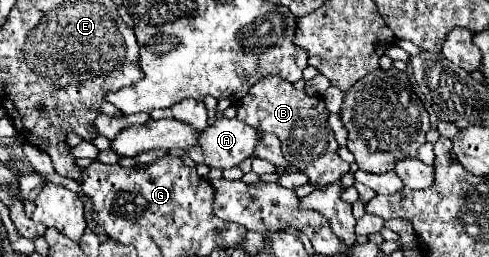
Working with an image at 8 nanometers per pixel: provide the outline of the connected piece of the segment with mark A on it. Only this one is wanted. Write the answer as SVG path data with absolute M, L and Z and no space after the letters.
M217 118L211 126L207 126L205 130L199 132L199 148L205 156L205 166L209 168L219 168L219 170L225 170L225 168L233 168L237 166L241 160L245 158L251 158L253 156L253 148L259 144L259 132L247 124L243 124L241 120L237 118Z

